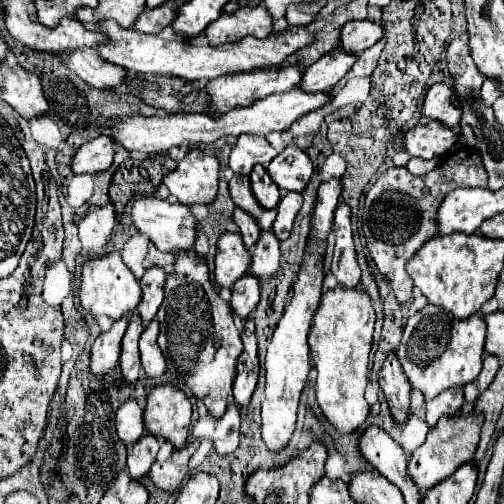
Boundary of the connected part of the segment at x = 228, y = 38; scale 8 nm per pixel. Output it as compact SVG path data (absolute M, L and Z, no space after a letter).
M241 7L229 15L221 15L205 29L205 37L211 45L223 45L239 41L247 35L257 39L265 39L271 33L273 17L267 13L265 7Z

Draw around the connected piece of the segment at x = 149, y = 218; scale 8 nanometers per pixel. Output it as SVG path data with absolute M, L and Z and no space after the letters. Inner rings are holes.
M155 195L139 197L133 203L131 219L133 219L133 225L141 233L145 233L159 251L167 251L167 253L189 251L191 249L191 239L195 239L195 233L197 233L197 221L191 217L191 211L189 211L187 205L169 203L169 201L163 201L159 197L155 197Z

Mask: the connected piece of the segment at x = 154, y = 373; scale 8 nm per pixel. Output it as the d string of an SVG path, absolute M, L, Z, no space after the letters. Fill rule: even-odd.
M153 319L139 339L141 365L149 377L161 377L165 373L165 359L157 345L157 335L159 335L159 321Z

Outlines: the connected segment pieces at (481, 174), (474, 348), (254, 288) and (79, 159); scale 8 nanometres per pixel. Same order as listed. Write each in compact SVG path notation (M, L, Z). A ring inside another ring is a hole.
M475 147L457 149L457 153L443 159L441 167L427 173L425 177L411 175L407 167L387 169L365 193L361 225L367 239L367 249L379 273L389 281L399 303L409 301L413 295L413 283L405 271L407 261L427 239L437 233L437 209L445 195L459 187L487 187L487 171ZM375 207L381 209L385 217L375 217Z
M425 305L421 311L407 319L403 339L395 355L405 375L409 377L409 383L421 389L425 399L431 399L427 401L427 423L431 427L435 427L441 415L457 415L461 411L465 403L461 387L475 379L475 375L479 375L483 361L483 345L485 321L479 315L471 315L469 319L455 319L453 313L443 307Z
M243 275L233 283L231 291L233 291L231 297L233 313L245 319L259 303L259 279L255 279L253 275Z
M101 135L97 139L81 145L71 163L73 175L83 175L83 173L95 175L95 173L109 169L113 163L113 147L115 147L115 143L111 143L111 139L107 139L107 135Z

